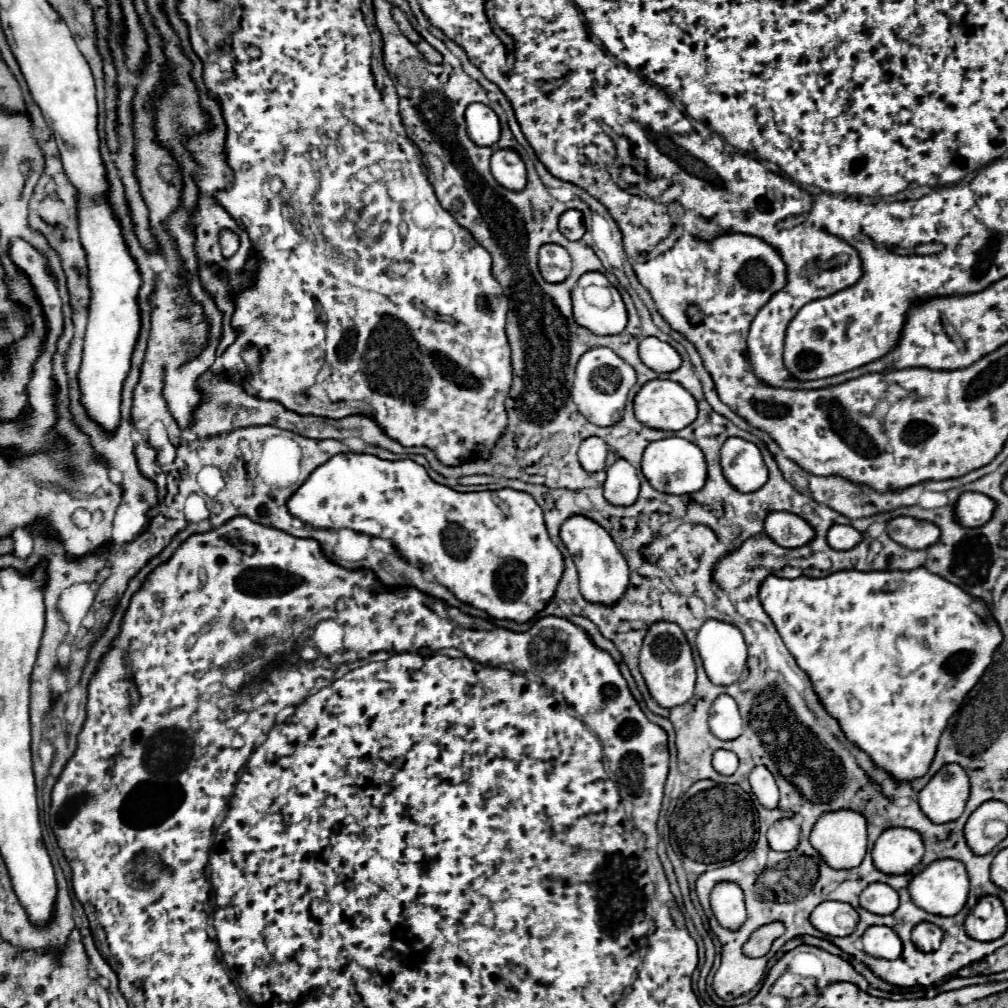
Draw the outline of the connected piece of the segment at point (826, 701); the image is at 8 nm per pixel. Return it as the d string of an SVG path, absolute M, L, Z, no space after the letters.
M916 568L916 570L908 570L908 572L902 572L902 570L896 570L896 572L888 572L888 570L886 572L840 570L840 572L828 574L824 578L798 576L798 578L792 578L792 580L790 578L778 578L778 576L770 574L760 584L758 598L762 602L764 612L770 616L778 634L782 636L786 648L794 656L796 664L808 674L822 708L840 724L840 730L844 732L846 740L852 742L862 752L866 752L878 768L890 772L892 780L896 780L896 782L912 782L912 780L916 780L916 778L920 778L928 772L932 758L936 754L940 734L944 732L948 718L958 710L958 706L962 704L968 690L978 682L980 674L984 674L984 670L992 662L994 650L1002 642L1002 632L998 628L998 622L994 620L994 616L990 614L988 606L982 600L978 600L978 610L976 610L976 598L974 596L966 594L960 586L940 578L938 574L928 572L926 568Z

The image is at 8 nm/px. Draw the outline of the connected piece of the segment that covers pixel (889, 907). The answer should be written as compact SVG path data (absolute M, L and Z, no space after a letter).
M876 882L862 890L860 906L872 914L892 914L898 908L898 894L888 884Z

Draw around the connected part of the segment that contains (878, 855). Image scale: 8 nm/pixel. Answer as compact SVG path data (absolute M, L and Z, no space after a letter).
M892 828L880 834L872 848L874 866L884 874L910 874L924 856L924 844L914 830Z

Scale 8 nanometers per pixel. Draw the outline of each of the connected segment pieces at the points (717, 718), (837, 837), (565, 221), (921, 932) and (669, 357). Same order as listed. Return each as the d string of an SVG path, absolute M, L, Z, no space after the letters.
M718 696L710 710L710 730L720 740L734 740L742 734L742 718L738 704L730 696Z
M838 810L824 814L810 834L810 844L820 852L822 860L834 870L850 870L860 866L866 854L866 822L862 814L852 810Z
M566 210L560 220L558 220L558 230L568 238L568 240L580 240L584 236L584 224L582 224L582 214L578 210Z
M920 922L914 930L912 930L912 942L920 952L934 952L940 948L944 932L930 922Z
M658 338L640 340L640 358L648 368L656 370L658 374L674 372L682 364L680 354L668 342L662 342Z

